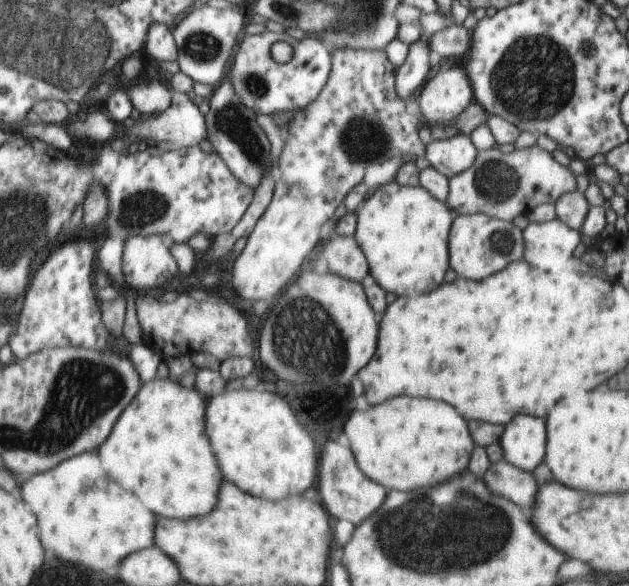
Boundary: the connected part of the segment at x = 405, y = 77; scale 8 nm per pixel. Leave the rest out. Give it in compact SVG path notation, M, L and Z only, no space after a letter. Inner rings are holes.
M420 40L410 43L406 59L398 66L397 71L397 91L402 99L409 99L414 93L414 89L418 89L430 68L428 63L428 54L430 49L428 41Z

